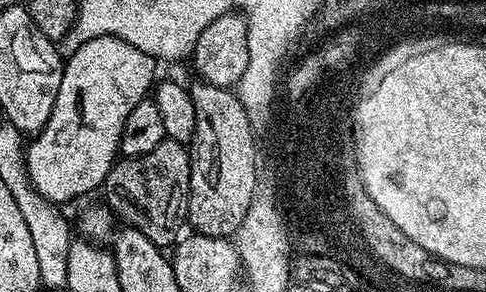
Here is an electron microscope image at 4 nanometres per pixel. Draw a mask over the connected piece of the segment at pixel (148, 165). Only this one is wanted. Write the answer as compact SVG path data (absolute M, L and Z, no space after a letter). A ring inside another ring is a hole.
M166 137L161 144L157 144L157 148L153 148L153 152L132 158L120 157L103 181L102 201L120 223L149 236L157 247L170 247L180 237L179 225L184 225L187 216L190 171L188 147Z

